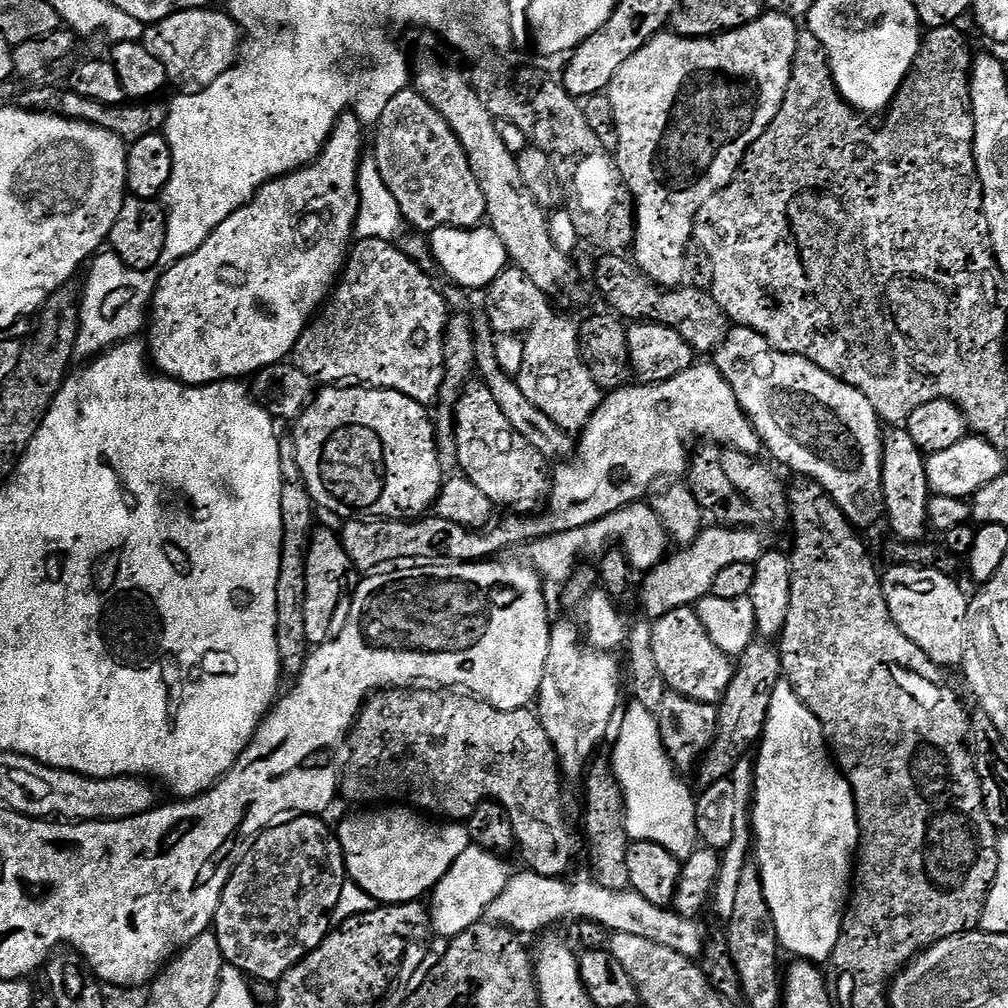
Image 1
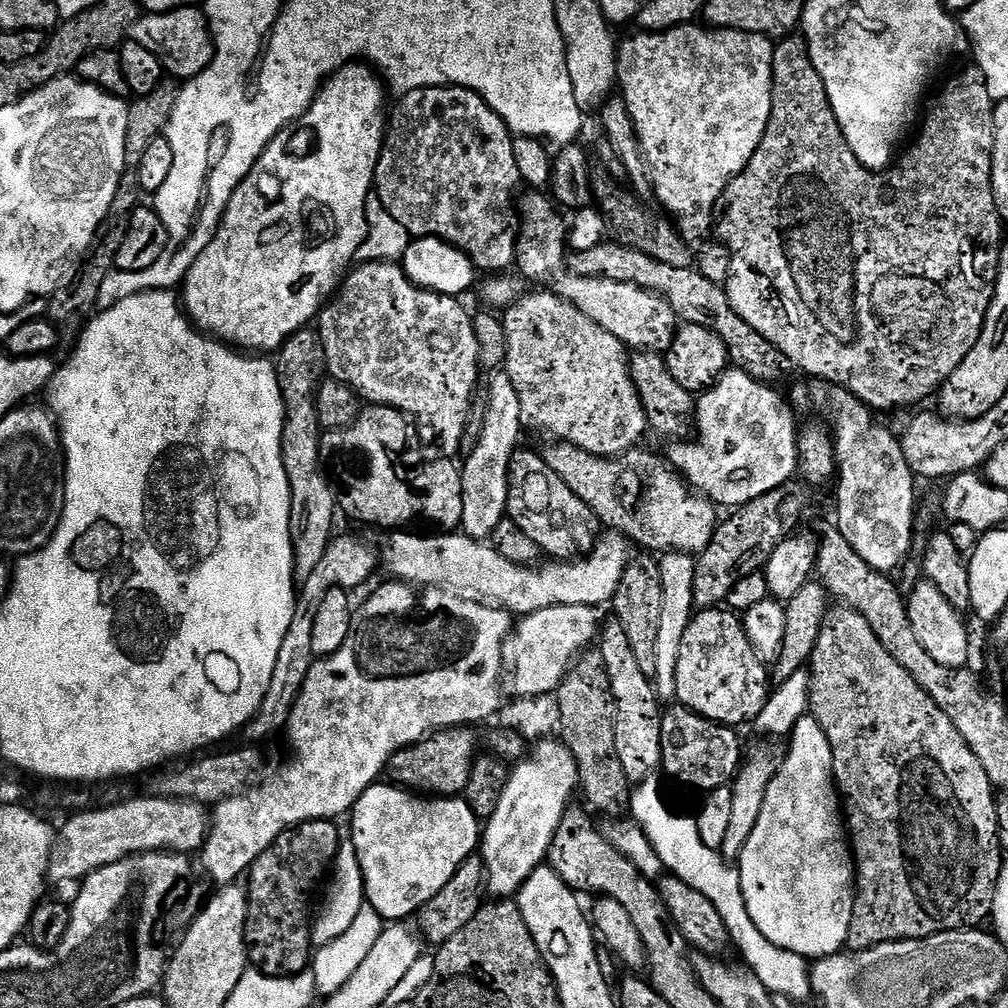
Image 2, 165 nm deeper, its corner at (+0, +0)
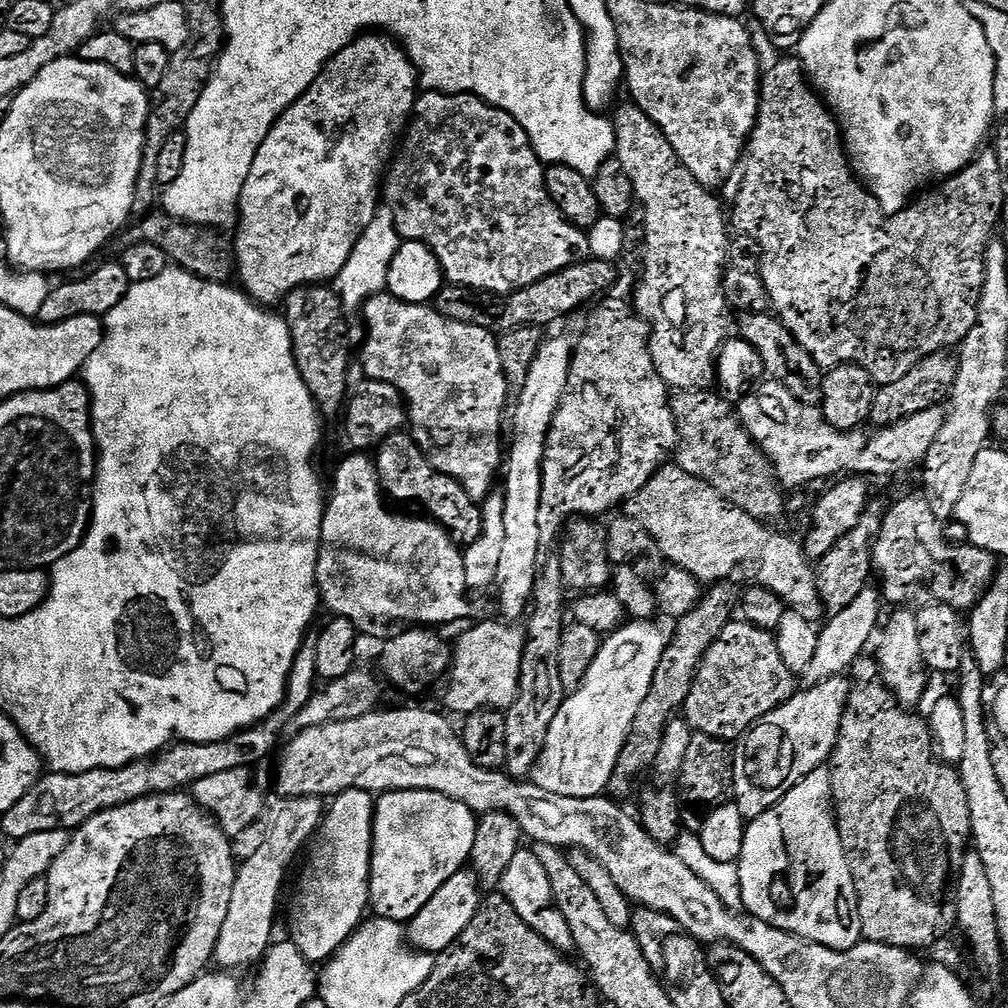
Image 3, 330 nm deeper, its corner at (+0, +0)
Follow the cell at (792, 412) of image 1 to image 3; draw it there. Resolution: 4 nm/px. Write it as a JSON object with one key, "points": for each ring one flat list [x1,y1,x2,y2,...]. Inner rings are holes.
{"points":[[920,494,904,496,889,506,888,513,883,513,876,543,872,545,872,566,875,575,884,579,882,596,892,606,911,605,911,600,924,595,937,604,971,610,996,579,996,564,997,557,970,543,949,544,944,537,944,524,934,516]]}

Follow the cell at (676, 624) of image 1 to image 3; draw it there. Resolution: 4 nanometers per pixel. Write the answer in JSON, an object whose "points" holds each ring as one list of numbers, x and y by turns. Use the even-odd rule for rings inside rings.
{"points":[[729,622,718,634,710,650,706,650,682,709,682,716,688,721,693,733,701,732,729,742,739,740,744,731,766,714,773,712,798,688,797,677,786,666,786,662,782,662,782,654,778,654,775,635,763,628,755,628,747,622,736,623]]}

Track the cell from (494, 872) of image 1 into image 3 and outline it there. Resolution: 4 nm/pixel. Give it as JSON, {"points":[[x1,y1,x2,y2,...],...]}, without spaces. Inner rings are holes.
{"points":[[647,620,631,621,621,625,601,641,598,654,590,664,583,682,565,697,562,706,558,708,558,713,550,722,542,754,539,755,539,762,532,770,531,783,541,786,542,790,553,791,554,794,563,794,567,797,596,797,607,791,614,765,622,746,628,741,634,717,638,714,647,691,650,690,654,671,665,652,667,635,655,624]]}

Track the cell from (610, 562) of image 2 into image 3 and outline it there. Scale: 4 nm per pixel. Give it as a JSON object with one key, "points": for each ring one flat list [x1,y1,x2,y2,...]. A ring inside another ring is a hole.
{"points":[[348,454,348,457,336,468,336,477,332,480,332,492,327,497,324,506,324,517,320,527,320,553,316,563,316,587,318,589,319,599,326,607,332,611,333,617,341,616,351,622,356,628,357,633,373,636,377,642,383,642,393,635,394,630,401,626,436,626,432,624,452,624,455,620,471,621,476,608,472,605,470,589,466,582,466,566,464,565,464,553,461,545,457,544,455,539,439,523,431,519,415,520,412,516,399,516,396,512,391,512,384,505,386,501,385,493,380,487,380,473,377,472,373,457,368,454]]}

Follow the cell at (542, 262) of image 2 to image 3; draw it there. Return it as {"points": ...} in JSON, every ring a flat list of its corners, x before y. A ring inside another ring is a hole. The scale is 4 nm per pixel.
{"points":[[625,102,618,108,611,122,616,134,615,155,619,159,620,170,630,178,635,203,644,211,645,218,656,220,656,232,648,232,644,236,644,269,640,272,634,299,636,315,648,325,648,349,662,382,672,390,704,390,713,383,716,353,729,335,730,309,724,300,721,275,728,264,730,224,725,209,723,212,719,202,712,197,715,195,703,188,686,170,659,126,637,104]]}

